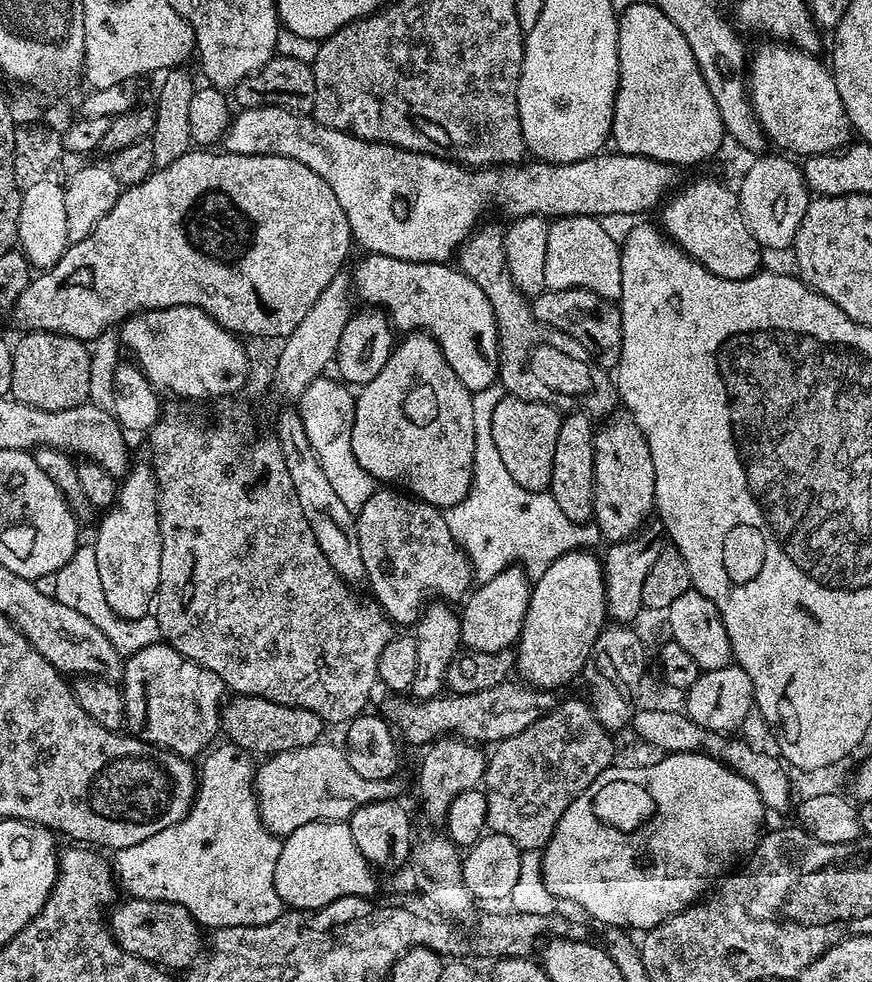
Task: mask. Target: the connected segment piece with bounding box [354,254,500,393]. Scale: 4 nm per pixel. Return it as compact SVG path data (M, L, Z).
M368 254L365 260L356 268L354 276L354 292L361 296L365 305L379 304L390 319L390 323L397 333L407 334L423 330L433 336L436 344L442 350L446 362L458 374L462 386L466 386L471 393L484 390L497 383L500 375L500 339L498 338L494 310L490 306L490 298L459 267L451 263L427 264L426 262L406 262L389 256Z

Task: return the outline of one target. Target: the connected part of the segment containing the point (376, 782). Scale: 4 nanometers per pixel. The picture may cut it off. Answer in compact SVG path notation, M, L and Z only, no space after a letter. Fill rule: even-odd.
M321 740L308 747L284 751L276 755L269 755L264 765L257 767L254 772L254 791L256 805L260 811L260 821L274 833L284 838L298 830L300 826L314 822L346 822L359 806L369 805L370 802L397 799L404 786L401 777L390 779L368 779L357 774L349 762L343 747L326 744Z

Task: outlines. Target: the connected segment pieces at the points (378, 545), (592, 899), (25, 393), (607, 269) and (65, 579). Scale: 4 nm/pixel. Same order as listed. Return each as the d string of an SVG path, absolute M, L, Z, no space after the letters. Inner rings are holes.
M384 486L373 492L366 506L360 508L356 522L362 560L365 562L366 584L372 587L372 592L376 595L373 596L375 603L384 609L385 616L393 625L415 625L420 619L421 609L425 607L429 598L439 598L444 602L460 602L467 597L474 584L472 564L450 534L441 509L425 500L417 500L411 494Z
M674 752L661 755L659 759L657 764L648 764L645 768L613 766L607 768L602 774L598 774L598 778L594 778L594 782L590 782L590 786L586 786L586 790L582 790L582 794L578 794L574 802L570 802L550 842L542 849L544 881L550 892L556 896L557 901L569 900L570 903L577 904L582 911L589 912L598 923L604 924L603 926L625 930L632 928L647 930L658 926L671 916L677 916L682 910L697 903L717 883L718 878L725 875L728 869L724 868L730 867L736 859L739 861L745 854L751 853L762 835L760 823L763 822L764 816L766 817L766 809L758 798L758 790L754 790L754 786L750 786L746 778L742 778L735 770L721 764L719 760L704 755L703 752Z
M24 332L20 341L15 341L12 349L12 390L11 395L17 400L21 400L24 404L29 404L35 408L41 408L47 412L57 412L58 410L70 410L74 406L85 403L88 399L88 391L90 390L90 368L91 356L87 352L87 343L83 340L75 340L69 336L63 336L57 332Z
M557 216L548 225L546 234L545 287L552 291L588 289L613 302L622 292L621 245L595 216Z
M79 545L74 555L64 563L59 571L54 574L53 595L56 600L62 602L64 606L76 610L90 622L106 638L110 639L110 644L114 646L121 656L129 656L137 653L138 650L145 649L146 646L157 644L161 641L161 628L158 626L157 618L154 614L149 614L138 619L122 619L114 614L110 604L106 600L106 594L102 588L102 578L99 577L96 549L93 545Z

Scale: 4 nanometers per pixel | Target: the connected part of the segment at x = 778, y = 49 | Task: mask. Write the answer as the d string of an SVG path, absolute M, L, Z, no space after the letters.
M764 42L764 45L750 56L750 71L746 76L748 98L752 101L760 129L771 143L773 140L780 147L777 149L788 154L796 151L795 155L800 158L838 152L850 140L848 115L842 106L838 86L834 82L829 65L825 61L823 64L820 58L819 55L803 52L801 48L793 48L783 42Z

